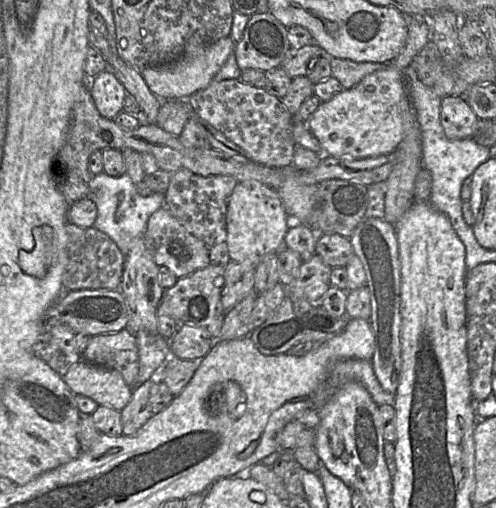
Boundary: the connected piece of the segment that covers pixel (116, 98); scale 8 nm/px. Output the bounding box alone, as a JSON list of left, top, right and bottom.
[89,70,127,120]

